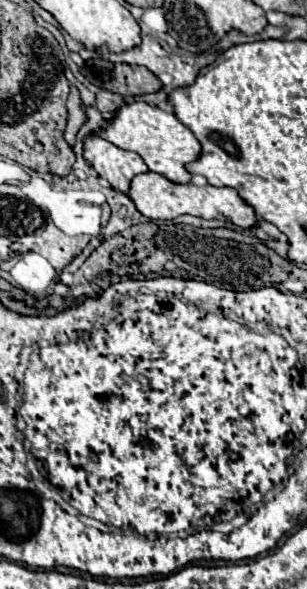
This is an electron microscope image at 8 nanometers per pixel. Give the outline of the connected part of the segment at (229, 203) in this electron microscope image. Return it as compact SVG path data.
M143 172L137 174L131 180L131 190L129 190L129 198L133 200L133 204L137 206L137 210L153 220L171 220L175 216L181 214L191 214L191 216L201 216L201 218L219 218L219 220L227 220L233 222L239 228L253 228L257 216L253 212L251 206L247 206L233 188L217 188L211 184L205 186L195 186L191 182L187 184L177 184L167 180L165 176L157 174L157 172Z

